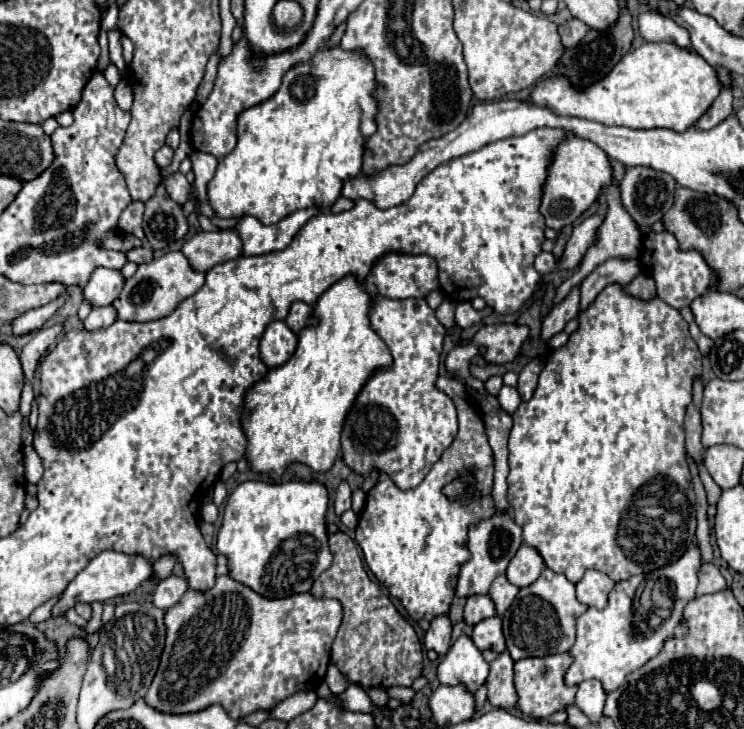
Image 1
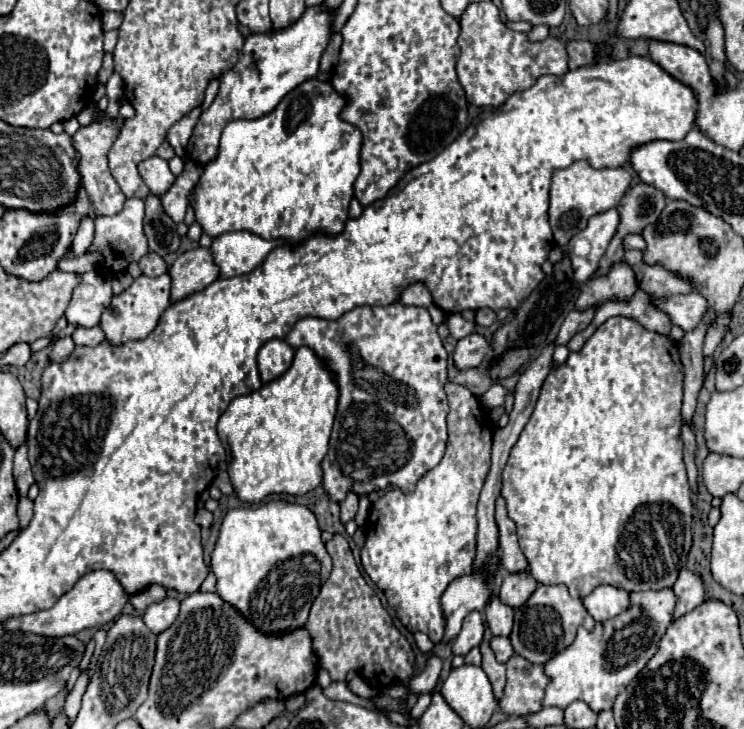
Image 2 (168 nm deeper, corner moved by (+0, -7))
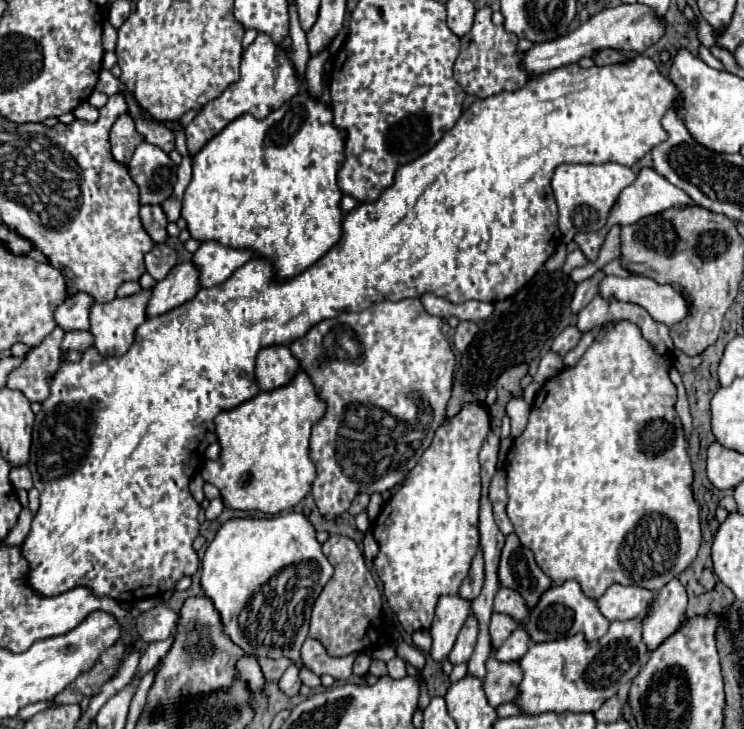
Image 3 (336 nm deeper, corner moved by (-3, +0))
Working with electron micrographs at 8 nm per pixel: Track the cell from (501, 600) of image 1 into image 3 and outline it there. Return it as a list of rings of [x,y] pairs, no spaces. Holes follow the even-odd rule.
[[[493,613],[491,617],[491,625],[489,625],[489,633],[491,633],[491,641],[493,647],[497,649],[521,623],[515,621],[513,617],[505,615],[505,613]]]

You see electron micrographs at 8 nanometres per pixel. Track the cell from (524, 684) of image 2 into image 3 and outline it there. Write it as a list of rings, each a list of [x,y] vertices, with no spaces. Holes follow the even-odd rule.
[[[489,657],[487,677],[483,679],[487,701],[495,707],[499,707],[501,703],[515,701],[519,697],[521,679],[523,679],[523,671],[521,671],[519,661],[501,663],[495,657]]]

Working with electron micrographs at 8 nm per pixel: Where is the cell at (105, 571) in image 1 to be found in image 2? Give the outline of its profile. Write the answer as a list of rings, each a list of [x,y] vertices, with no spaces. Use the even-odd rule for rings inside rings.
[[[96,570],[86,576],[82,576],[70,592],[66,592],[52,608],[40,610],[28,616],[16,616],[12,620],[4,620],[4,630],[8,632],[20,632],[20,634],[38,634],[38,636],[48,636],[48,638],[62,638],[68,634],[76,634],[86,628],[96,628],[96,626],[106,626],[112,624],[124,604],[128,602],[128,594],[116,580],[116,576],[108,570]]]

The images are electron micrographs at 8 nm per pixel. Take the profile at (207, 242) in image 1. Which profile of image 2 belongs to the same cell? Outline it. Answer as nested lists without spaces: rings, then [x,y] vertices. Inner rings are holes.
[[[196,248],[180,254],[168,274],[172,278],[170,302],[176,302],[212,284],[218,278],[218,266],[214,264],[208,248]]]

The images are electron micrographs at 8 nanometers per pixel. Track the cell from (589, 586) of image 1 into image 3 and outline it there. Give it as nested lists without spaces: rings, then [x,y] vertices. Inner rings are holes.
[[[611,585],[599,599],[595,599],[599,611],[609,621],[627,621],[631,617],[643,615],[653,601],[655,593],[643,587],[625,587],[625,585]]]

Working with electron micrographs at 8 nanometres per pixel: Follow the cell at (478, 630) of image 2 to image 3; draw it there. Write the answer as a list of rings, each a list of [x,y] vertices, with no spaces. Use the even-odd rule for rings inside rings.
[[[471,613],[467,617],[457,641],[455,641],[455,647],[449,653],[449,661],[453,665],[469,661],[469,657],[471,657],[471,653],[475,649],[475,643],[477,643],[477,617]]]

